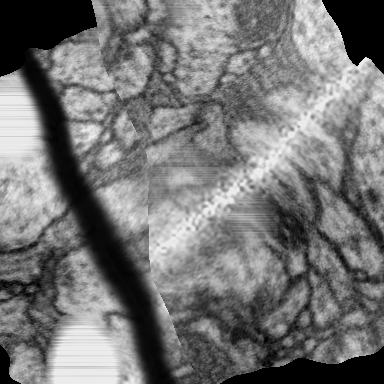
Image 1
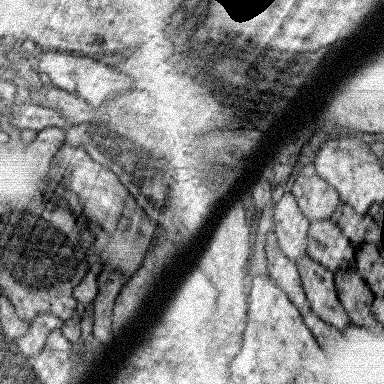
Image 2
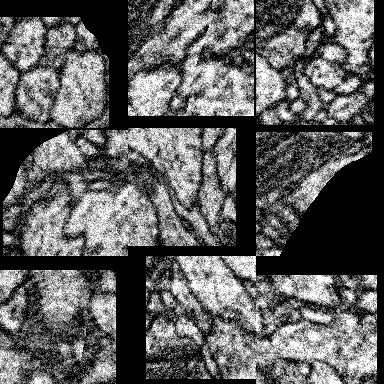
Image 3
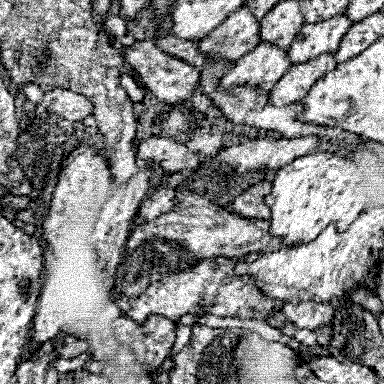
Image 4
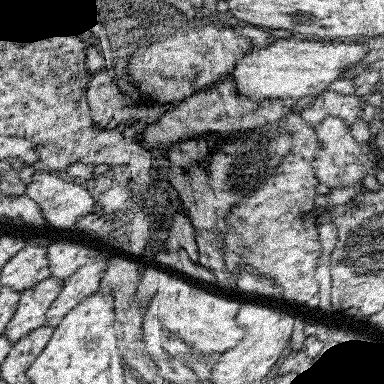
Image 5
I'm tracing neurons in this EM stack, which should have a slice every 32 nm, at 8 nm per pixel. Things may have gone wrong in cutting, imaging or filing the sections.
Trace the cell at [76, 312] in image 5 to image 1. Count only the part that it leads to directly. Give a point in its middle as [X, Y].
[22, 187]

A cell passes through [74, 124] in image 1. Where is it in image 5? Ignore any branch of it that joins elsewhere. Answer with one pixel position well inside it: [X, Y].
[71, 253]

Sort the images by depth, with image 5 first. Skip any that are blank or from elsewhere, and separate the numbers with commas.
5, 4, 3, 2, 1

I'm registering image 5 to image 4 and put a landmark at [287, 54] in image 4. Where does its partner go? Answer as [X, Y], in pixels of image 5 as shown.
[56, 272]

